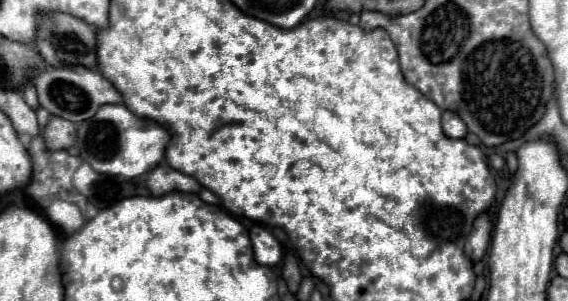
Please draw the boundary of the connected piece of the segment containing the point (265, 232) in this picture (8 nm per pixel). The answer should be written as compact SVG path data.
M253 225L249 229L251 245L253 245L253 257L259 261L259 265L277 265L281 261L281 245L273 237L273 233L263 225Z

